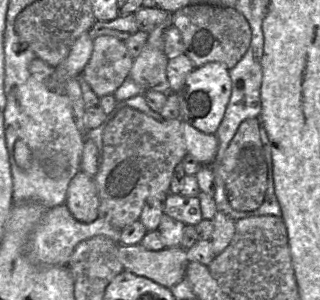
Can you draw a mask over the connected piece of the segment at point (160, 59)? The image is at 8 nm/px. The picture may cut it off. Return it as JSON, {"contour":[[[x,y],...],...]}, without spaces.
{"contour":[[[147,43],[140,55],[134,59],[129,77],[143,91],[170,93],[170,84],[166,73],[168,59],[164,50],[153,48]]]}

